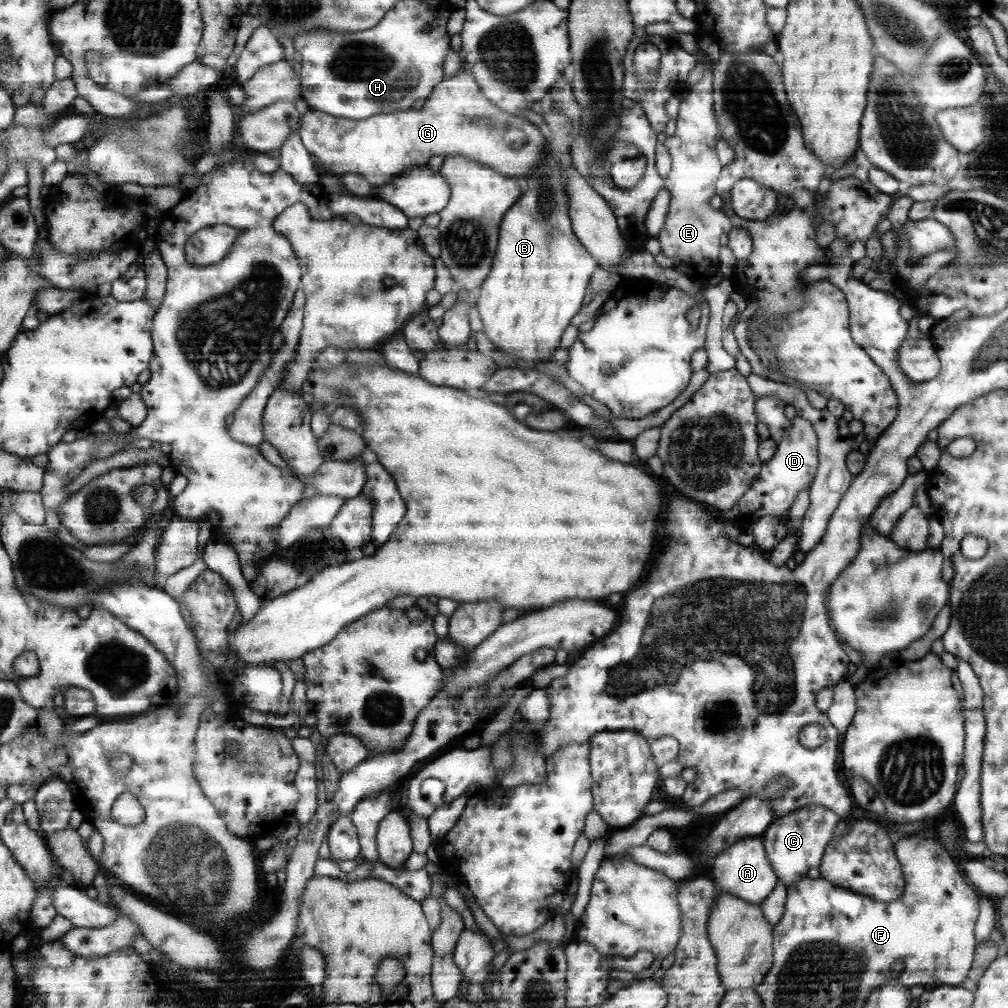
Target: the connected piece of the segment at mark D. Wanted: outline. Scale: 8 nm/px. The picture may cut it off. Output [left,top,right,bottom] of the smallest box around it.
[722,396,820,529]

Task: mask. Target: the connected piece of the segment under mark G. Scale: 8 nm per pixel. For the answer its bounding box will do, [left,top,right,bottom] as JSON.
[298,71,546,190]

